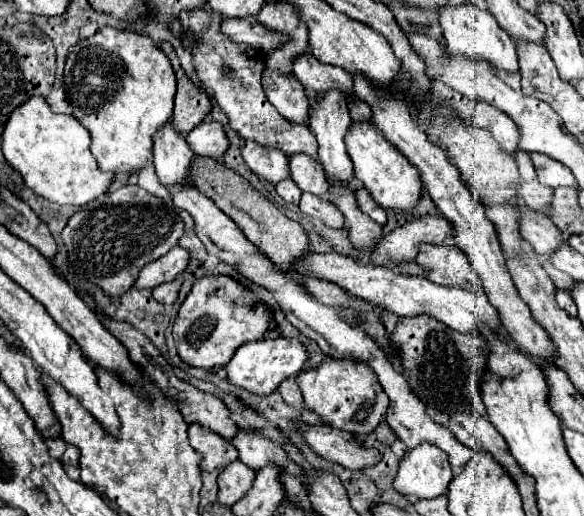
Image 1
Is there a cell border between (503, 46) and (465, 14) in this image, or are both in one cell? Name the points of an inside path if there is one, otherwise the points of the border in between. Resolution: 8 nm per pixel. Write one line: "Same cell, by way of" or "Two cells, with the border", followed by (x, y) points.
Same cell, by way of (485, 32), (474, 25)

